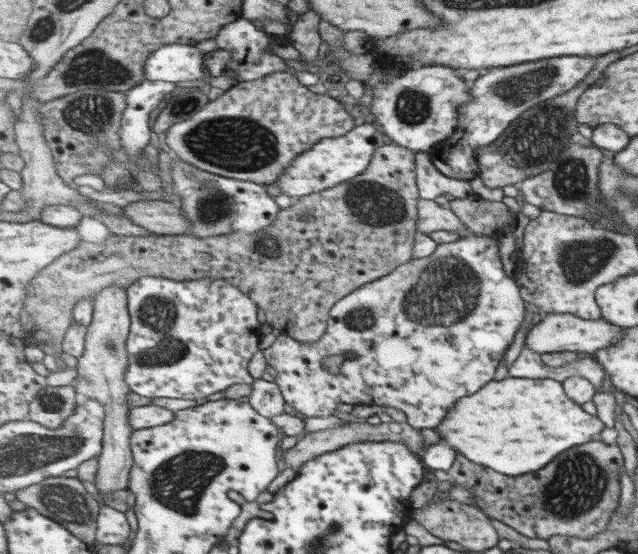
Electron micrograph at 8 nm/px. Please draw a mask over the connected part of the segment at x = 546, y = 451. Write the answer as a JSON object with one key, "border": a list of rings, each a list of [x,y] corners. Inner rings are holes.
{"border":[[[509,376],[490,382],[482,390],[483,392],[475,396],[459,399],[442,425],[438,426],[437,431],[442,440],[450,444],[458,454],[461,452],[473,462],[495,468],[497,472],[509,476],[521,476],[533,470],[541,470],[563,452],[594,441],[607,428],[599,415],[594,416],[585,412],[583,405],[567,394],[564,382],[553,378],[530,379]]]}

